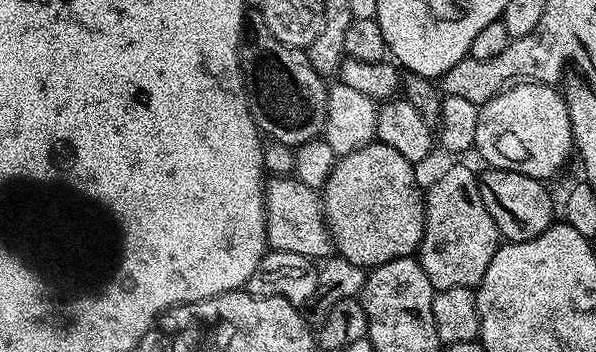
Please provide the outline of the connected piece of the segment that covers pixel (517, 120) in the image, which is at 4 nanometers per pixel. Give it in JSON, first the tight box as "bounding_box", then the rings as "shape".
{"bounding_box":[473,81,575,182],"shape":[[[527,81],[524,83],[514,83],[508,89],[497,93],[486,105],[480,106],[477,110],[477,126],[475,127],[475,139],[473,140],[476,152],[481,152],[481,157],[486,162],[486,166],[494,169],[506,169],[507,171],[519,171],[519,175],[531,175],[536,181],[548,182],[549,177],[553,177],[565,165],[565,160],[575,153],[575,146],[573,144],[573,136],[571,135],[571,119],[567,115],[567,103],[564,96],[552,85],[541,85],[538,81]]]}

